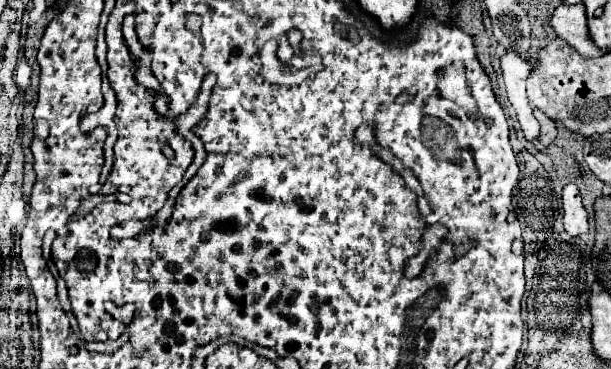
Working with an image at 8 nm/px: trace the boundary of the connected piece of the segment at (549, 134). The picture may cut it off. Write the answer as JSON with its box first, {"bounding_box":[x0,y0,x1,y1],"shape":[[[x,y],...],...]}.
{"bounding_box":[533,110,557,146],"shape":[[[535,110],[533,114],[535,114],[535,118],[537,118],[537,120],[539,120],[539,124],[541,124],[539,144],[541,144],[541,146],[549,146],[549,144],[555,140],[555,136],[557,136],[557,126],[555,126],[555,122],[553,122],[551,118],[547,118],[543,112]]]}

